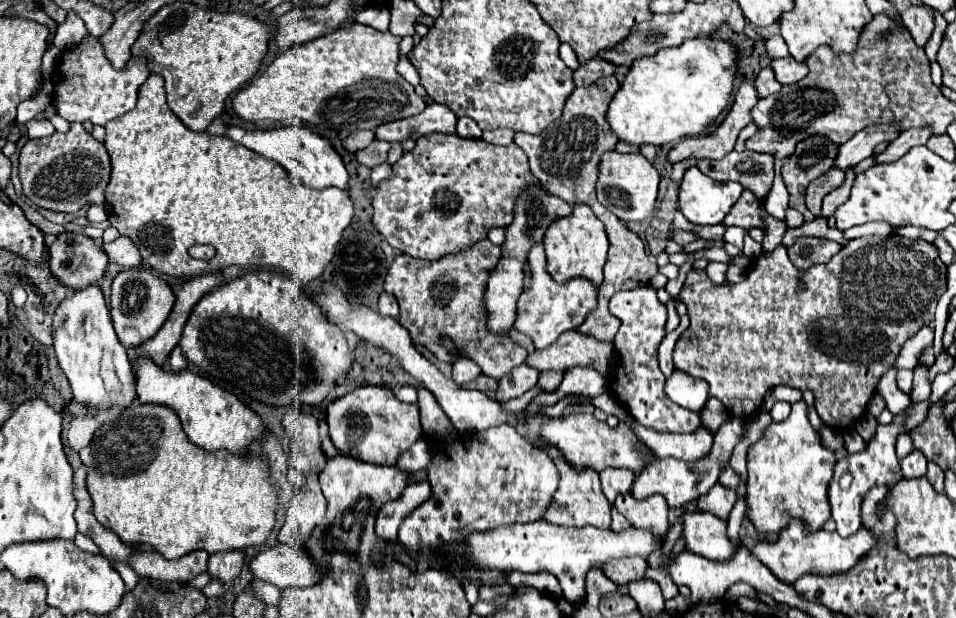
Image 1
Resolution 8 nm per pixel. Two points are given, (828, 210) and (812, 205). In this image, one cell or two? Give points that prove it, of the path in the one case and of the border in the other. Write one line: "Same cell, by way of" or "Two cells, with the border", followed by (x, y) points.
Two cells, with the border (820, 216), (822, 211), (822, 202), (824, 201), (824, 198), (831, 191), (841, 188), (841, 185), (843, 185), (843, 183), (846, 181), (846, 172)

